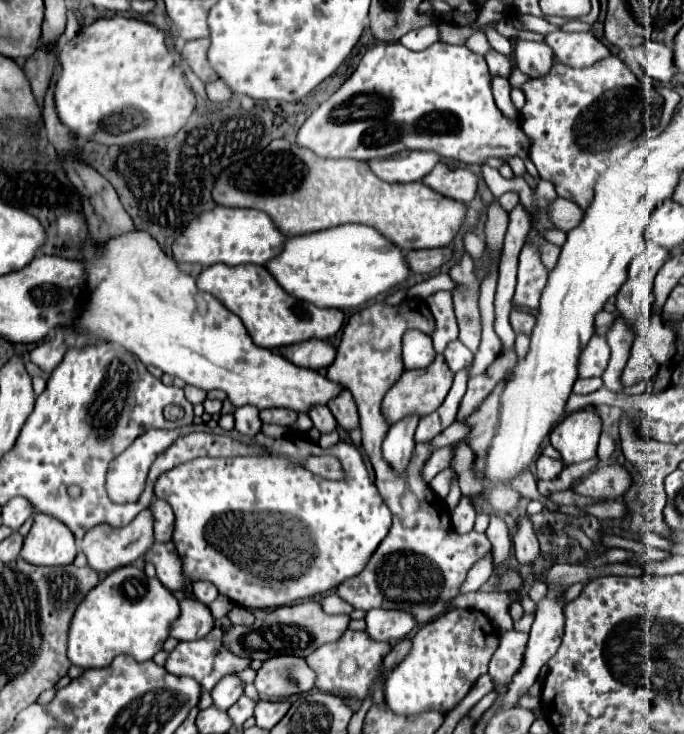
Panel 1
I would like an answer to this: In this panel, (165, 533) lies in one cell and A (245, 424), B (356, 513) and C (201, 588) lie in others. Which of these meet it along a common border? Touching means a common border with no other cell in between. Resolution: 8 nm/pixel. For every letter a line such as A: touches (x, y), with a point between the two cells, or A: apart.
A: apart
B: touches (173, 514)
C: apart

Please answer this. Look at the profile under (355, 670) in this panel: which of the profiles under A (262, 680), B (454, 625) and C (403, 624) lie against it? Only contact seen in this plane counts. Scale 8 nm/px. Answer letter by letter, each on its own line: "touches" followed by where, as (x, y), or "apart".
A: touches (313, 670)
B: touches (383, 693)
C: touches (376, 640)

